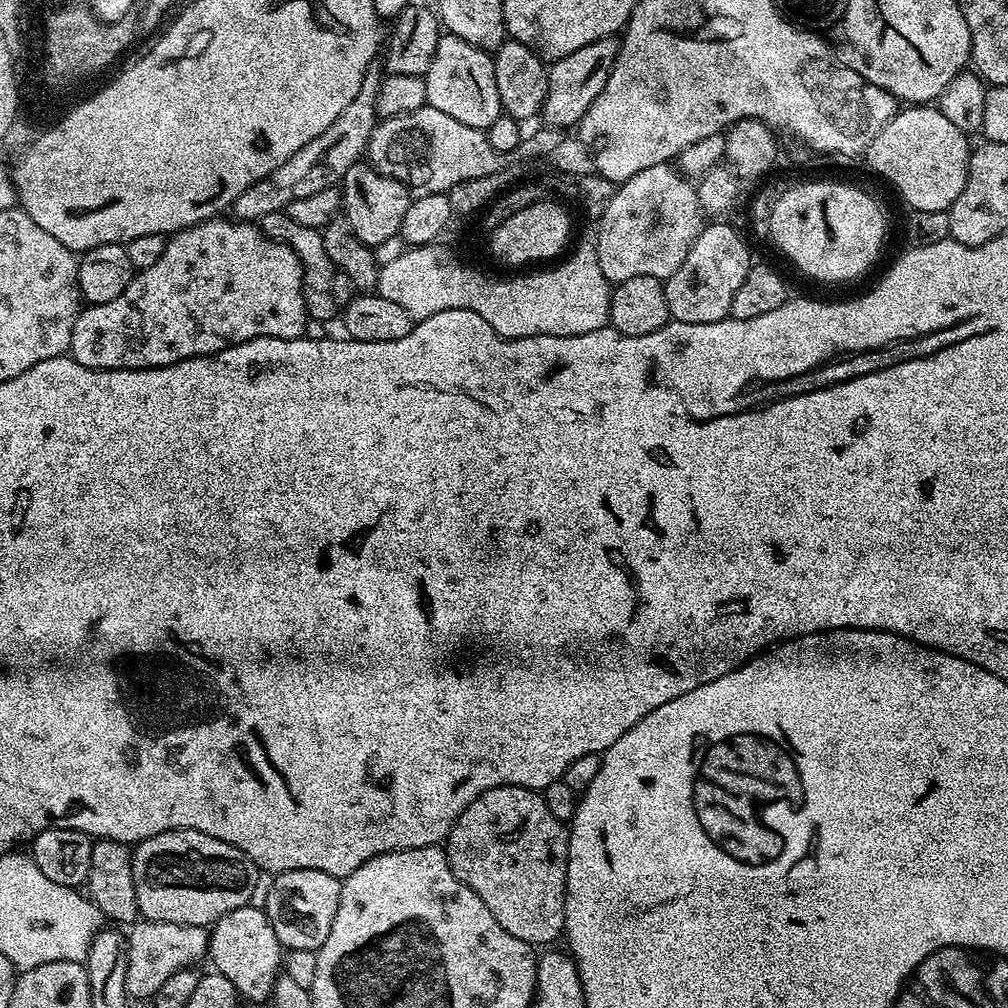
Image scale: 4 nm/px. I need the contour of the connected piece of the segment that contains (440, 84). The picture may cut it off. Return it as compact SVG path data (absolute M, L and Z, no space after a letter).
M441 35L428 73L424 75L424 85L427 107L442 110L442 114L450 114L450 118L466 122L466 126L487 130L502 115L492 56L457 36Z

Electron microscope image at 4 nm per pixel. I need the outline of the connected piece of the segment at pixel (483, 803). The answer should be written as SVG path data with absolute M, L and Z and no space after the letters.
M518 786L486 790L454 822L446 851L452 872L486 902L502 930L533 946L561 939L568 828L550 814L539 791Z

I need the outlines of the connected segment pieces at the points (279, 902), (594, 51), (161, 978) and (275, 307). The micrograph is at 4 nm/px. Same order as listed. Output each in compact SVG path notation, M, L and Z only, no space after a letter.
M290 870L273 879L263 909L285 949L315 952L326 942L330 926L334 926L334 914L338 914L341 883L341 877L322 874L322 870Z
M607 36L590 42L590 46L582 46L582 50L574 50L574 54L566 58L555 61L548 68L548 89L544 99L543 123L561 130L567 130L571 124L572 127L579 125L590 102L594 102L598 94L602 94L618 53L620 53L620 40Z
M137 919L126 932L126 990L133 1001L155 997L158 986L178 970L199 965L208 954L209 929L174 922Z
M213 218L203 220L201 224L183 228L180 232L171 233L166 239L166 250L162 250L162 258L158 258L154 266L136 272L130 286L126 286L126 290L122 290L122 294L118 294L114 302L88 304L81 307L78 318L74 322L74 330L70 334L70 355L73 360L87 368L161 368L195 356L212 356L215 352L221 352L235 344L263 336L294 340L305 335L304 327L307 324L310 324L310 317L304 305L304 268L300 264L298 254L294 254L290 246L282 242L274 242L255 223L235 218Z

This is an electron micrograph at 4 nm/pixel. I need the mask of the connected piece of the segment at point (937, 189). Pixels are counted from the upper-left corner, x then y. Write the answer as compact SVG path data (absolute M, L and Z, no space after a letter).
M908 106L897 111L870 142L866 161L884 180L900 191L912 210L947 210L966 186L969 137L936 106Z

